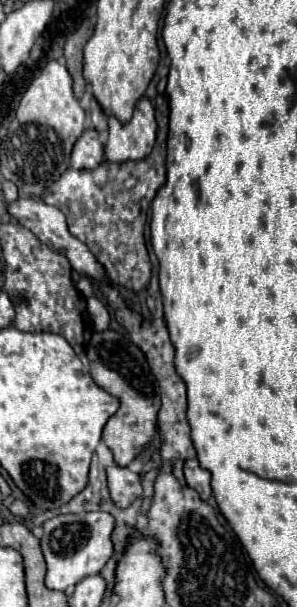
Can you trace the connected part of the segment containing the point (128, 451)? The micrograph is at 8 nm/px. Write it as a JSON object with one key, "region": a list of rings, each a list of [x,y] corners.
{"region":[[[111,329],[103,333],[93,333],[91,343],[87,347],[87,357],[91,361],[91,377],[95,379],[95,383],[109,395],[117,397],[121,403],[117,413],[107,421],[103,429],[103,441],[111,449],[115,463],[119,467],[127,467],[153,441],[153,435],[157,429],[157,413],[161,409],[159,385],[141,349],[133,345],[131,339],[123,333],[117,333]]]}

